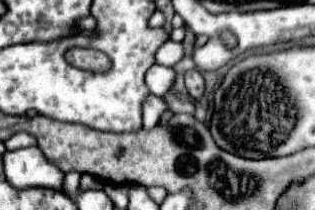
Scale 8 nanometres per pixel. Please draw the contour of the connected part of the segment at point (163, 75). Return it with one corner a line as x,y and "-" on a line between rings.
154,64
154,66
146,72
146,86
148,86
148,90
150,90
152,94
162,96
162,94
166,94
168,90
172,90
174,78
176,78
176,74
174,74
172,68

